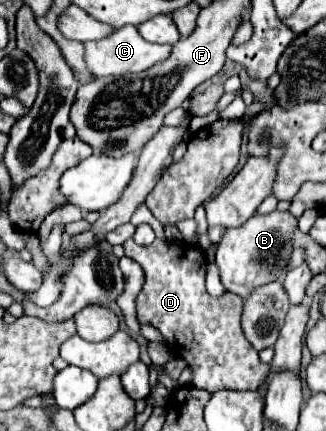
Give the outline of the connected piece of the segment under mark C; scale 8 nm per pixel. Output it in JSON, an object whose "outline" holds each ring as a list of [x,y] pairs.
{"outline":[[[127,24],[119,30],[113,30],[109,36],[105,36],[101,40],[85,44],[85,62],[93,76],[121,76],[121,74],[129,74],[129,72],[143,72],[143,70],[151,68],[153,64],[165,60],[169,54],[171,54],[169,44],[153,44],[153,42],[143,40],[141,34],[137,32],[137,28],[131,24]]]}

